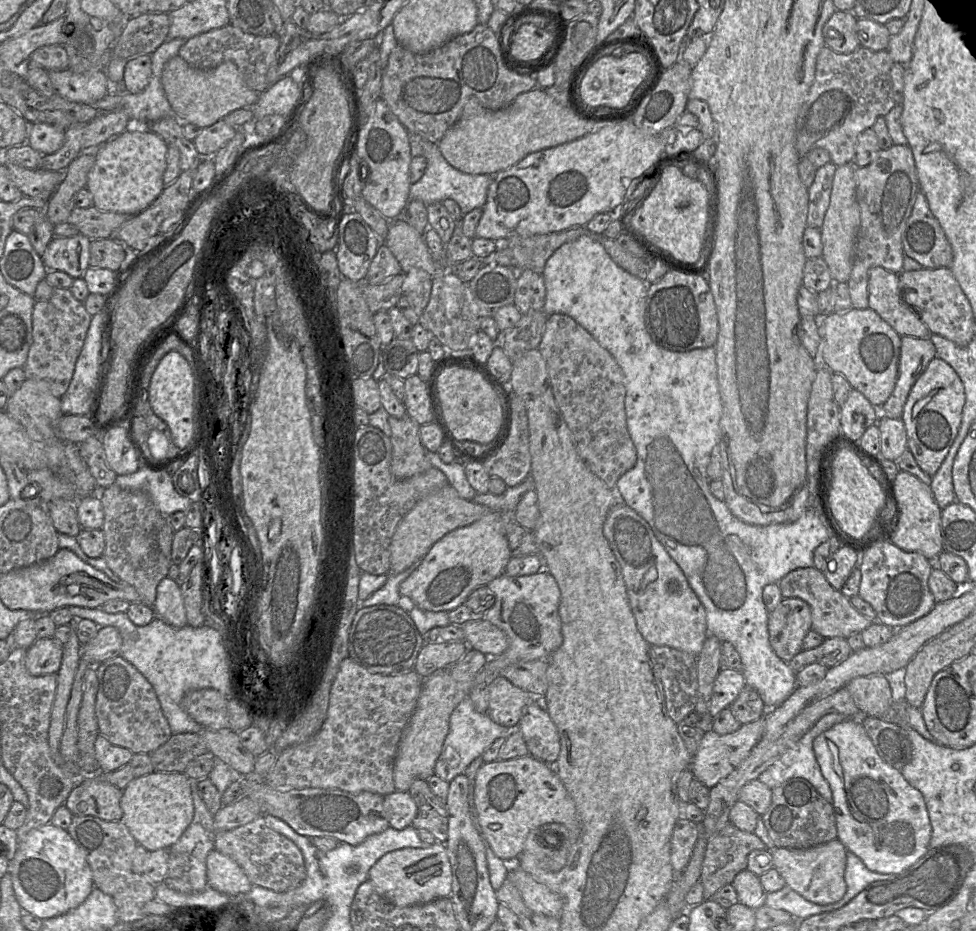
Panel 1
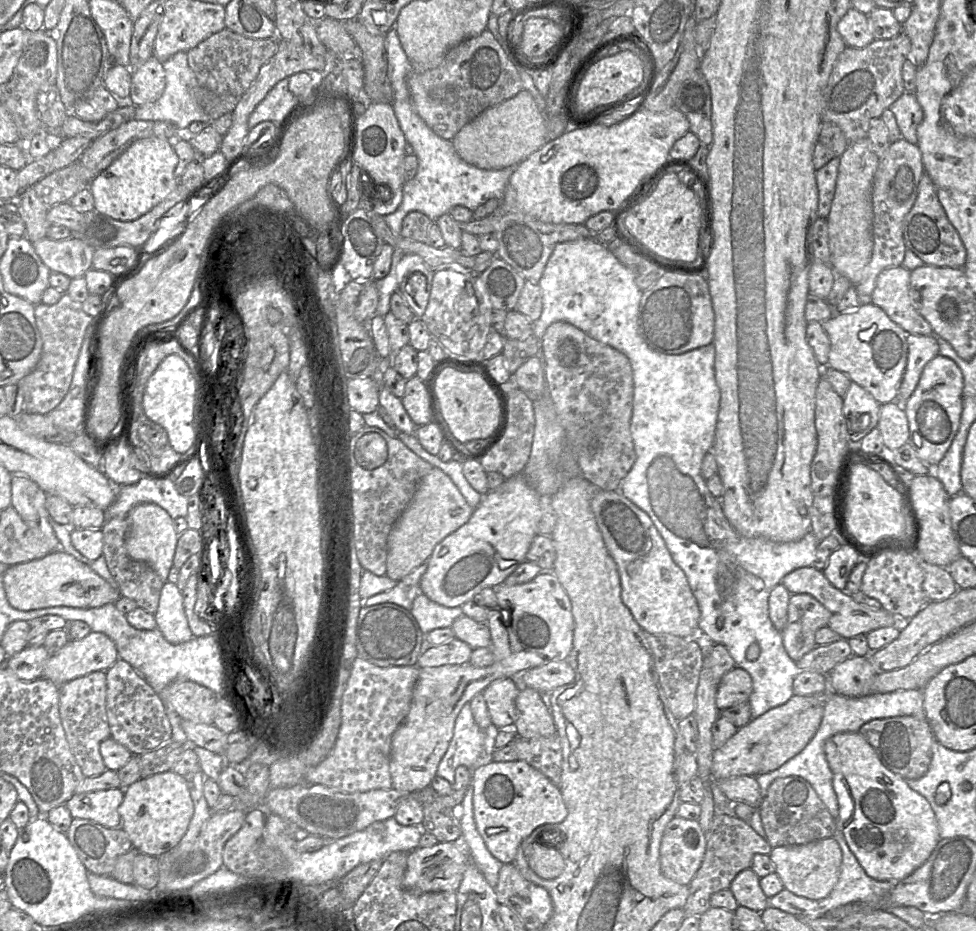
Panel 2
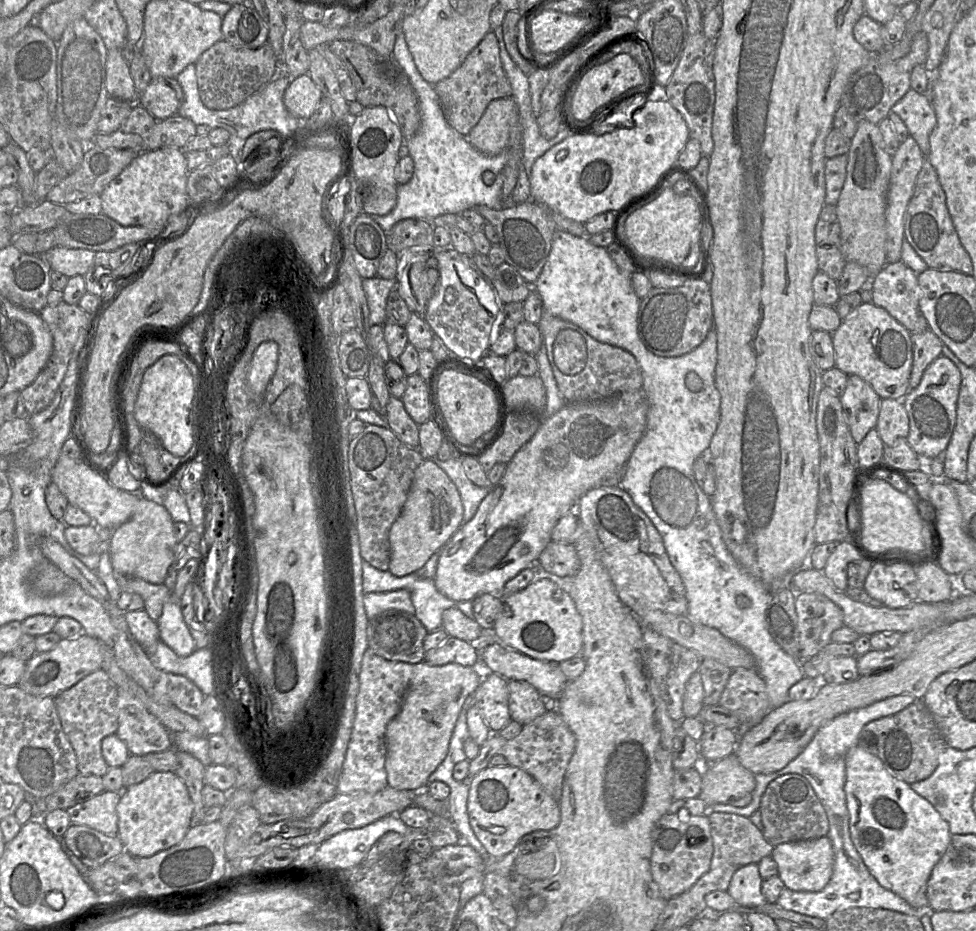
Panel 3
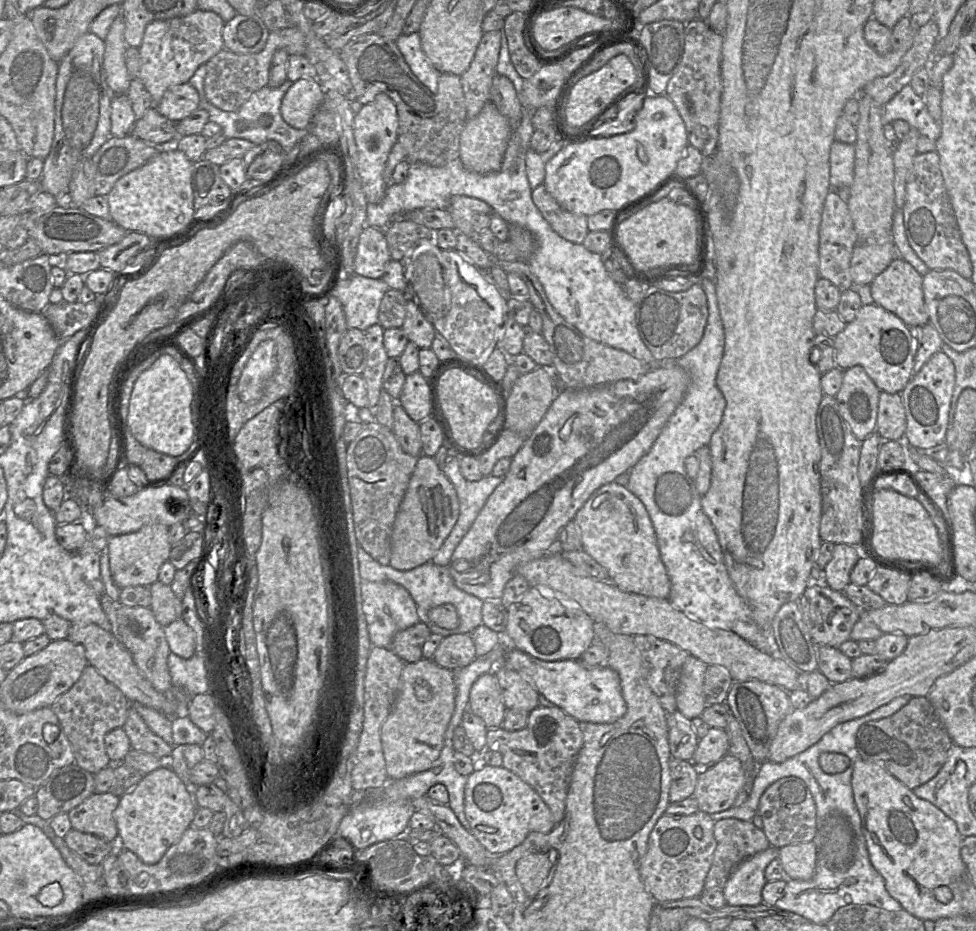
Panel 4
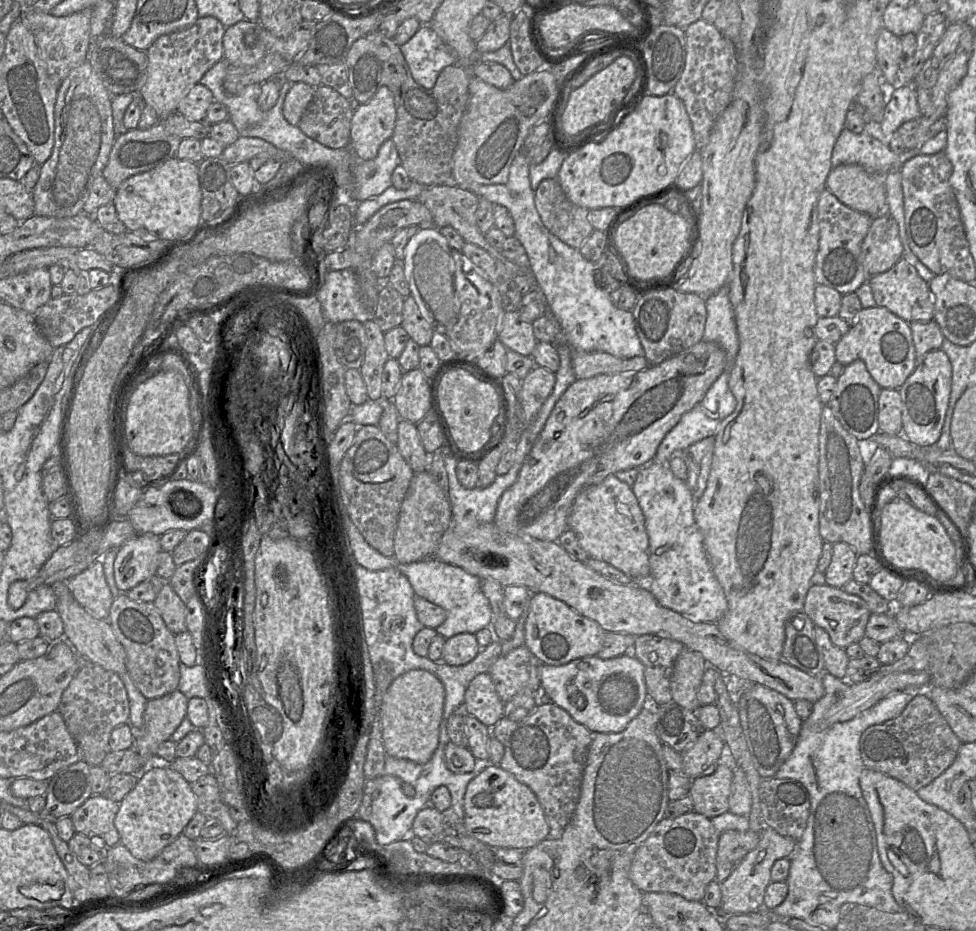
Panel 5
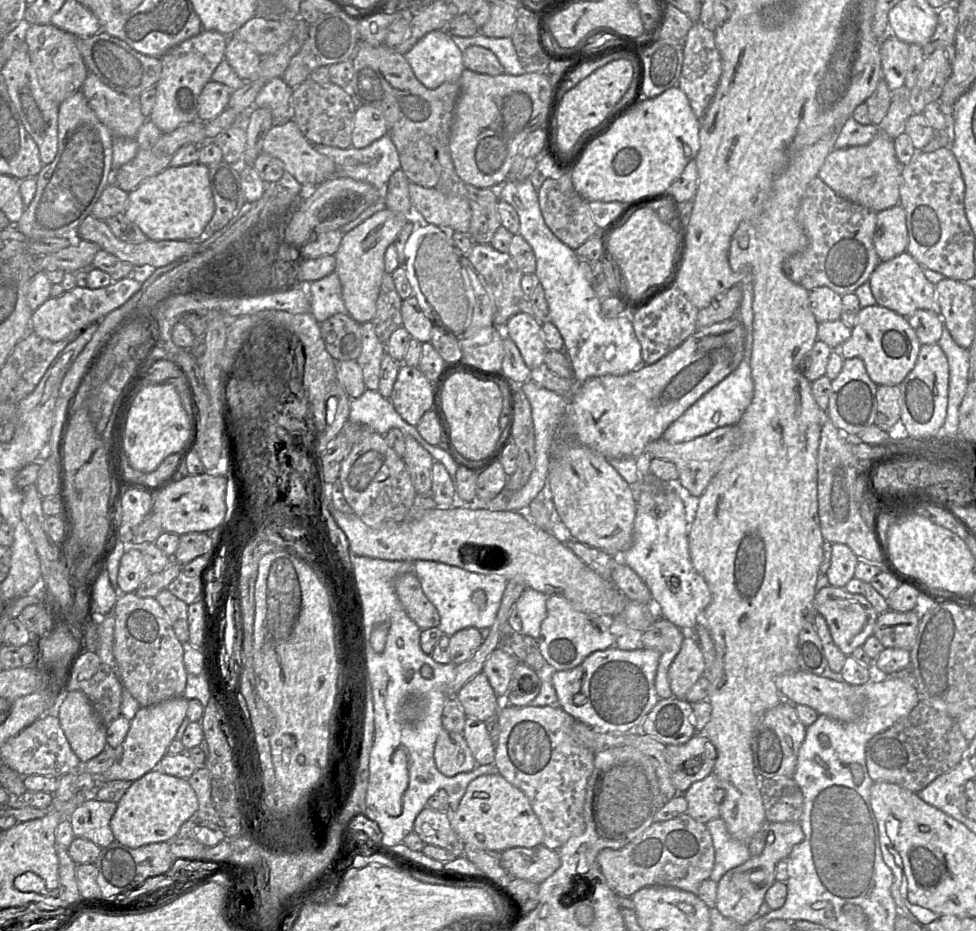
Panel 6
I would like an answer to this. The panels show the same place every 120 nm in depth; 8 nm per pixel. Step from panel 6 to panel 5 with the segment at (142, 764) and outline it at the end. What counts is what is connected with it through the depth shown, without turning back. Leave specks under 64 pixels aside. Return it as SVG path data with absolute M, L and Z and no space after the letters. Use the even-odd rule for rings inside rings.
M179 690L148 700L143 726L135 732L133 748L144 760L144 768L156 763L157 747L169 740L187 716L188 698Z

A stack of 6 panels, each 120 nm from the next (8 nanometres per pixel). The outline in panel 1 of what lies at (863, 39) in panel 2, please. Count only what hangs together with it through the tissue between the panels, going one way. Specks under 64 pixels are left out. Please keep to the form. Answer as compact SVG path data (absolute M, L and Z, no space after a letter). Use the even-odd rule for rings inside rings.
M836 10L823 27L825 45L848 54L860 47L856 34L857 18L852 11Z

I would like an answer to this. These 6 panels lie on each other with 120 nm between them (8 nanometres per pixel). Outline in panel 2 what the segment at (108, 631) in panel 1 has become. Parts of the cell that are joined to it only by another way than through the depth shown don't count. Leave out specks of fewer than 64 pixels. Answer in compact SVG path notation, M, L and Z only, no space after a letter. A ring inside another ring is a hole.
M91 631L81 640L69 640L60 650L51 654L41 678L46 678L60 686L93 671L106 671L118 659L115 643L104 633Z

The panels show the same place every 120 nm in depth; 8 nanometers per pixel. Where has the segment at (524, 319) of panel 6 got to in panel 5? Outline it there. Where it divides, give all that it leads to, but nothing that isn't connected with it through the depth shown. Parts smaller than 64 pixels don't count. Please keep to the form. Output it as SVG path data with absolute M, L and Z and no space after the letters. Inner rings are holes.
M506 311L503 317L503 329L498 339L507 349L530 356L538 343L533 333L532 323L522 319L518 311Z

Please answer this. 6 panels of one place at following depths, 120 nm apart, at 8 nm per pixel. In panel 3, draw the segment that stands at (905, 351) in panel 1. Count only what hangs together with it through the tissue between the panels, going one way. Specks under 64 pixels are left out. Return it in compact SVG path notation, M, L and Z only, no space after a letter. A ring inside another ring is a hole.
M930 329L921 333L911 333L911 342L913 362L909 388L914 389L919 385L928 365L942 355L943 342Z

